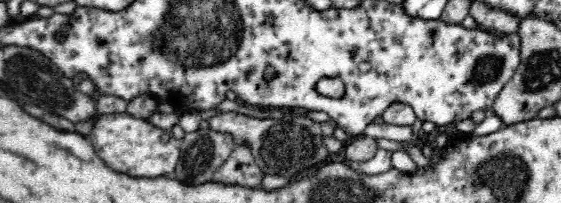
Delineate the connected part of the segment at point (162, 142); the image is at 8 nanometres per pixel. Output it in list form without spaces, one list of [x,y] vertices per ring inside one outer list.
[[[113,113],[99,115],[92,132],[88,134],[90,142],[98,150],[98,156],[112,168],[134,178],[156,178],[174,172],[180,154],[180,139],[176,139],[172,132],[162,130],[146,119],[138,119],[130,114]]]

